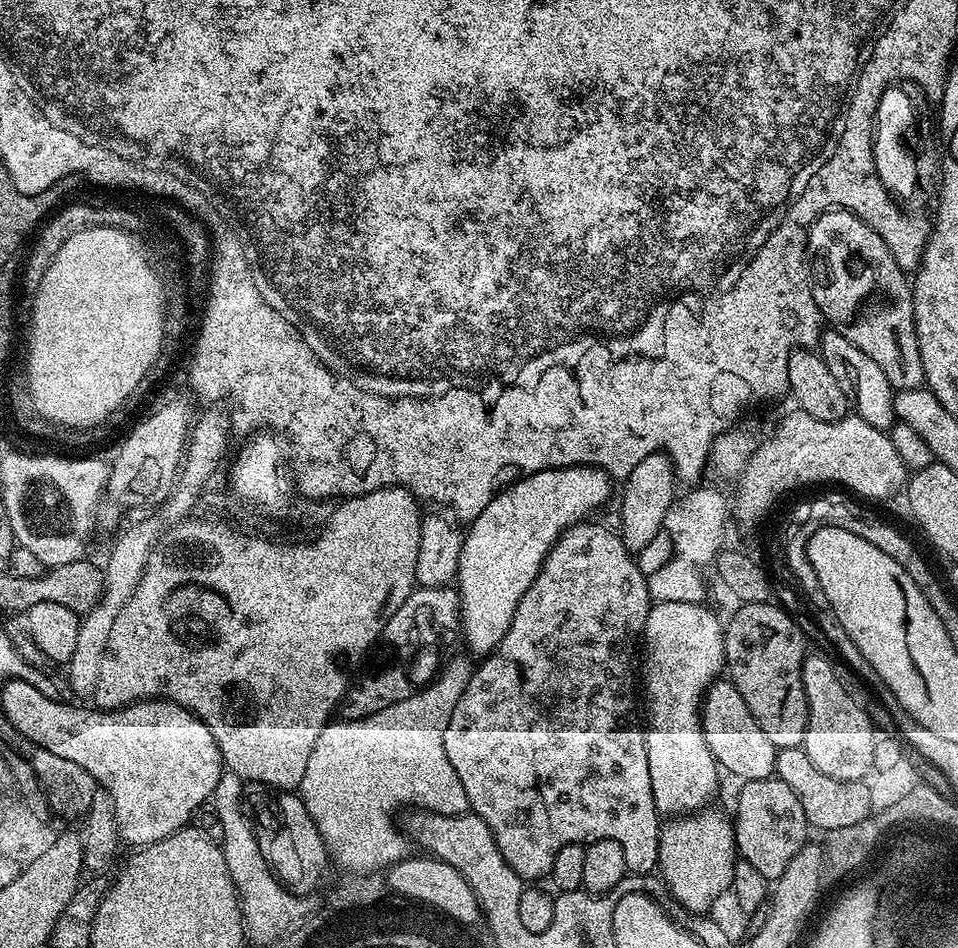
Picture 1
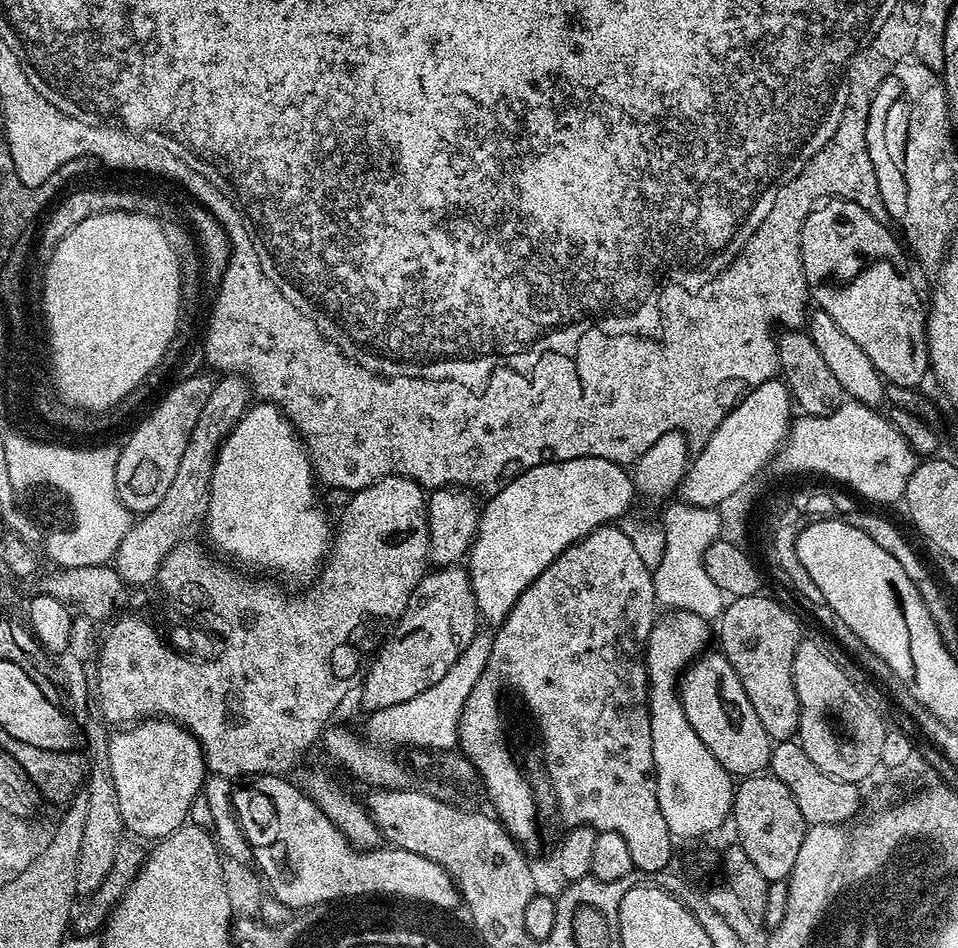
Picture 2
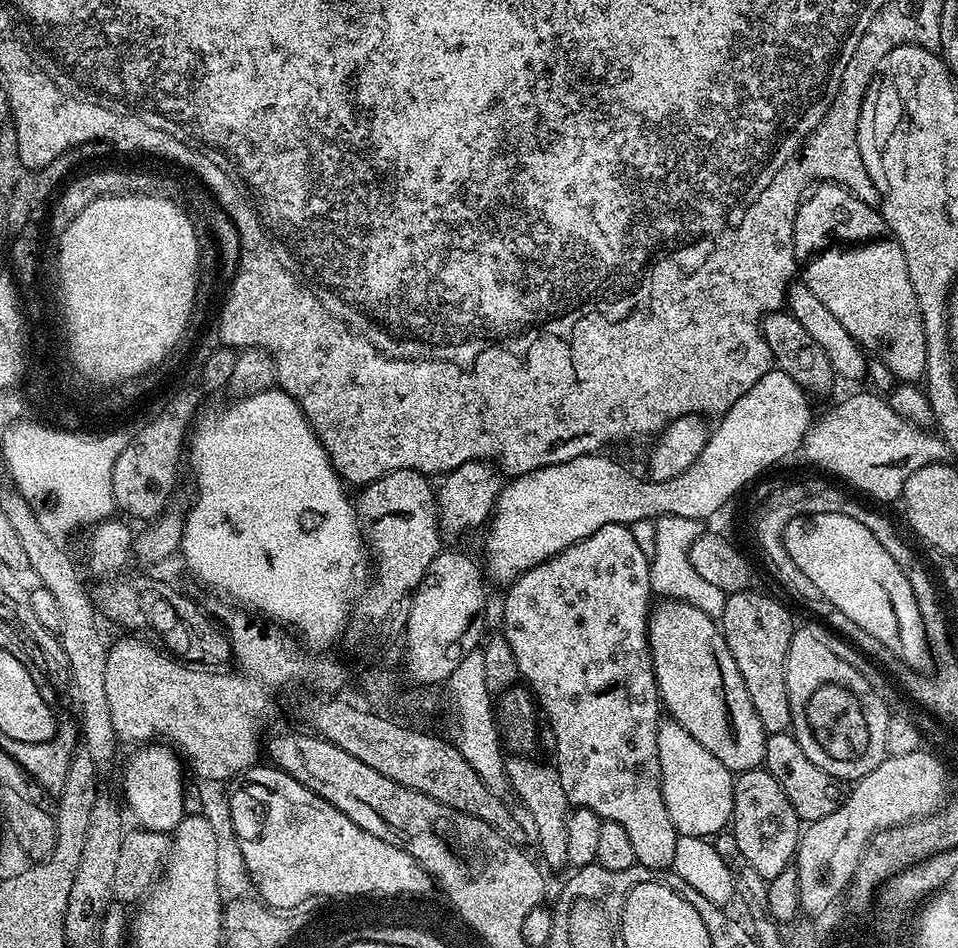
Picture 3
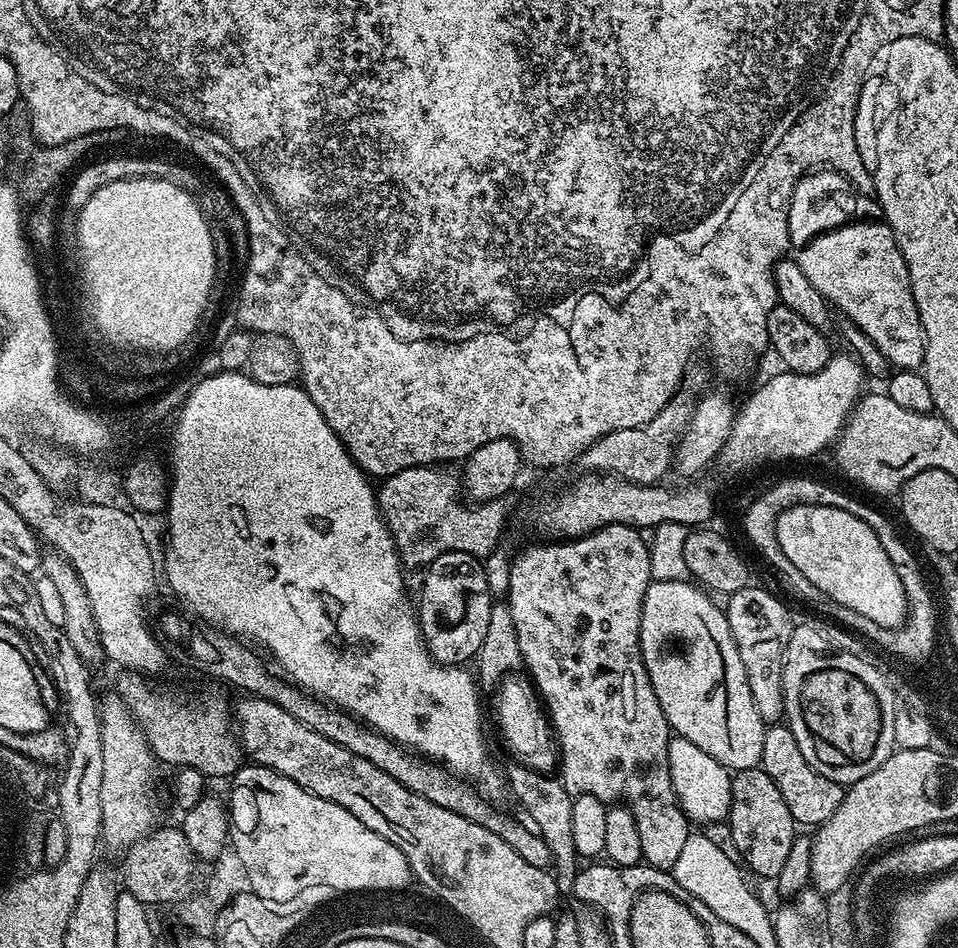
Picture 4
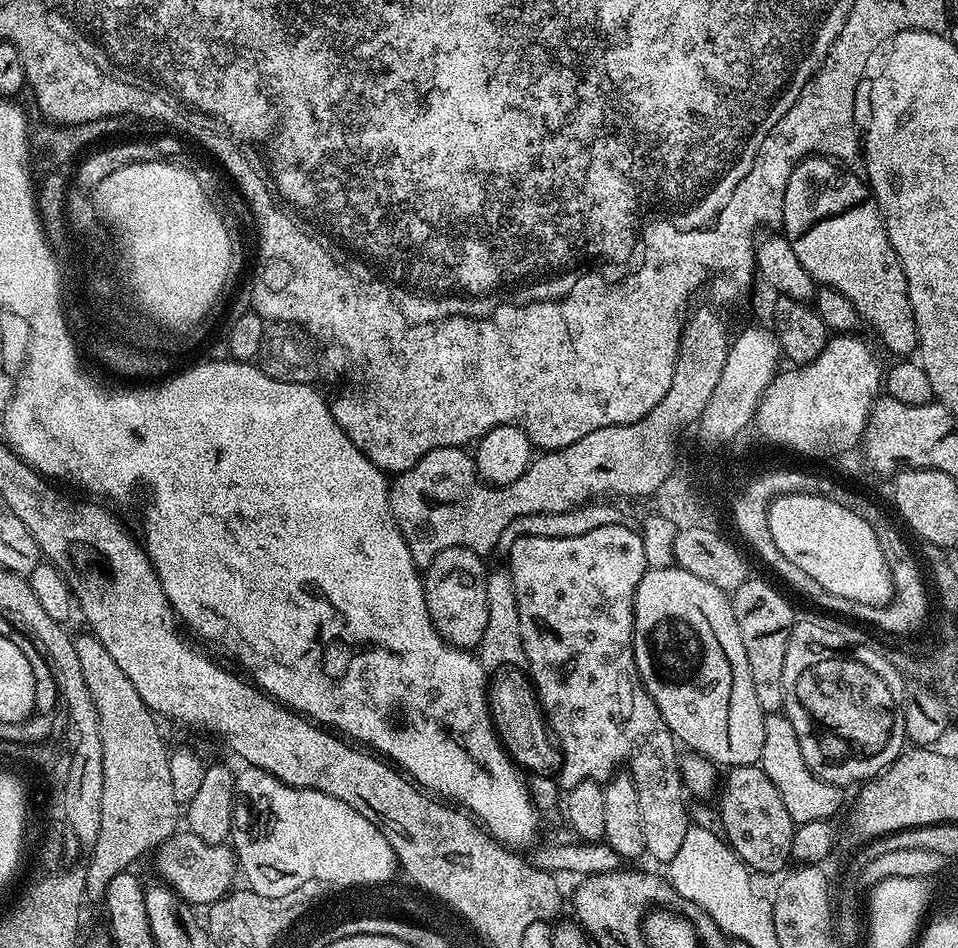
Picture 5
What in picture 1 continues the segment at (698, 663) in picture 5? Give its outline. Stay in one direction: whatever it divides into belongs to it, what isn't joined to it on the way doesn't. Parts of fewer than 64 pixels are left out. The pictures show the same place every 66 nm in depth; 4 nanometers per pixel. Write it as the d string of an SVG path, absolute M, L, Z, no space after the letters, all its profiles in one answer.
M720 678L708 684L702 696L702 703L699 705L700 725L706 738L706 746L710 746L710 754L716 759L717 765L724 768L732 776L737 776L737 781L757 780L758 778L770 778L776 770L776 754L778 749L770 738L766 738L762 726L754 722L754 714L750 714L750 706L742 702L742 694L738 694L736 687L732 685L731 679Z

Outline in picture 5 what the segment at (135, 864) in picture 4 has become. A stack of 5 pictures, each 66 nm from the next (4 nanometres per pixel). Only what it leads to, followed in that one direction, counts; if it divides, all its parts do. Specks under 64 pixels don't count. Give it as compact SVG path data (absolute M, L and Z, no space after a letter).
M187 830L173 833L164 844L155 849L154 856L156 868L160 871L159 879L171 888L185 905L211 906L223 901L233 887L232 879L238 876L236 853L227 843L202 842L202 838Z

